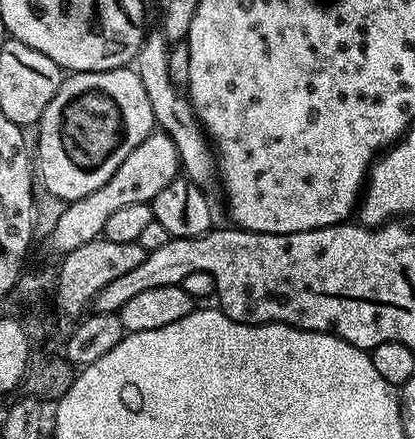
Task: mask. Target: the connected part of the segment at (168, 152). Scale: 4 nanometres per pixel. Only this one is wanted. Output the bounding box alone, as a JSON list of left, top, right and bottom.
[48,132,179,256]

